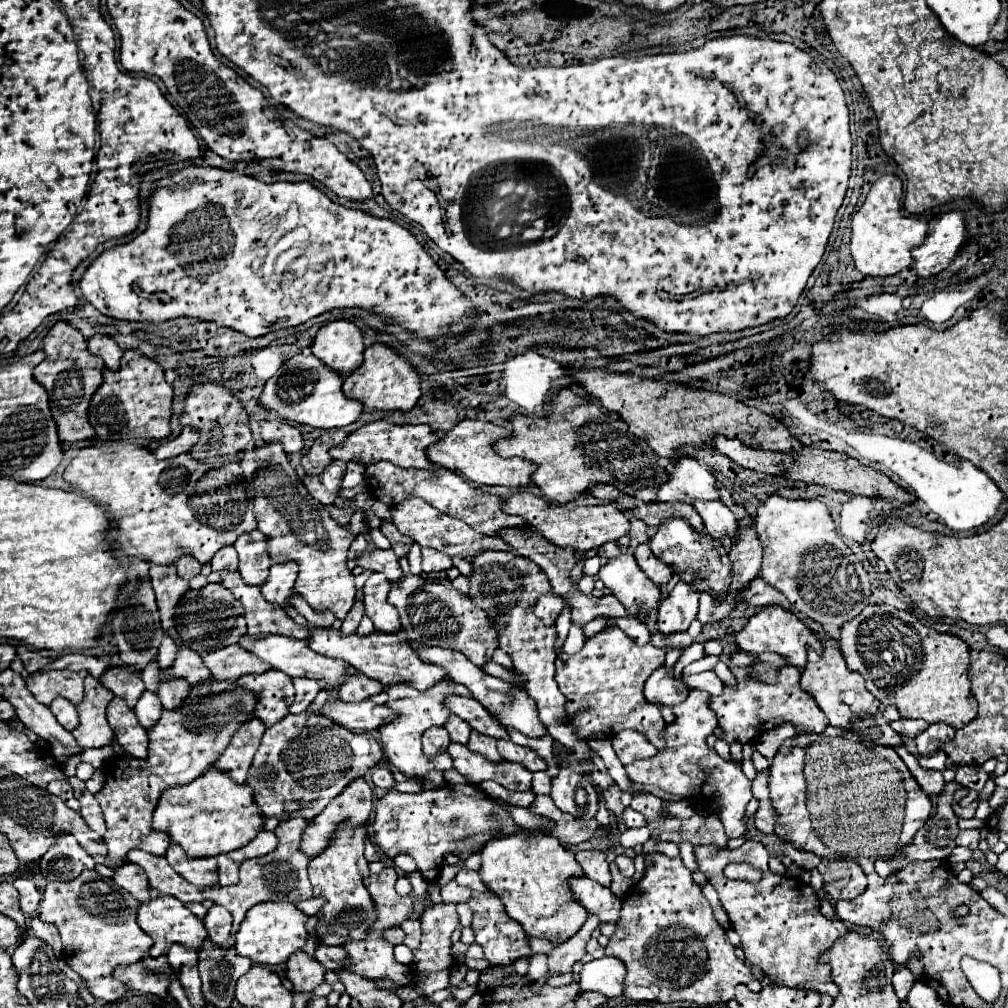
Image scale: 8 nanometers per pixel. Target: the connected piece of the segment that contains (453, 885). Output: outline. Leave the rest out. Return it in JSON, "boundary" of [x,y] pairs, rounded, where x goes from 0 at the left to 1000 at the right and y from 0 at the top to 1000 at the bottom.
{"boundary":[[[447,873],[443,879],[439,879],[438,891],[439,891],[439,895],[447,895],[447,897],[463,895],[467,891],[467,883],[465,881],[459,881],[451,873]]]}

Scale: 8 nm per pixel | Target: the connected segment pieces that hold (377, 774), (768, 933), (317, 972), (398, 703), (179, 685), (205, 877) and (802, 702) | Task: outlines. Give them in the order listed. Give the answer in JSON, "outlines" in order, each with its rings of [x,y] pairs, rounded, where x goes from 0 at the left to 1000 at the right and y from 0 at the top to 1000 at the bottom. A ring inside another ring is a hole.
{"outlines":[[[[372,760],[372,764],[368,764],[368,774],[372,776],[372,780],[382,782],[382,784],[390,784],[394,778],[390,772],[390,766],[384,762],[378,762],[378,760]]],[[[739,835],[735,841],[731,841],[731,843],[723,843],[723,841],[711,841],[711,839],[689,839],[688,841],[688,847],[689,847],[689,855],[691,855],[691,859],[693,859],[693,863],[701,869],[701,873],[709,879],[709,883],[711,883],[711,887],[713,887],[713,893],[715,893],[715,897],[717,897],[717,901],[721,903],[721,907],[723,907],[723,911],[725,911],[725,917],[727,917],[727,923],[735,929],[735,938],[737,938],[737,942],[739,942],[739,950],[747,956],[747,958],[753,958],[769,976],[777,976],[777,978],[783,978],[783,980],[797,980],[799,976],[804,974],[820,974],[823,968],[824,973],[824,958],[820,956],[814,956],[813,954],[813,946],[814,944],[820,944],[826,937],[828,937],[828,933],[830,931],[834,931],[834,929],[838,929],[840,927],[840,921],[836,919],[836,915],[834,913],[820,913],[814,905],[813,905],[813,891],[811,891],[811,887],[809,887],[809,883],[803,879],[803,877],[799,877],[799,875],[795,875],[793,871],[785,871],[785,869],[771,869],[771,867],[767,867],[765,863],[763,863],[763,859],[761,859],[761,855],[763,855],[763,845],[759,843],[759,839],[757,837],[753,837],[753,835]],[[723,855],[745,855],[747,859],[751,859],[755,865],[757,865],[757,873],[755,875],[751,875],[751,877],[745,877],[745,875],[733,875],[733,873],[723,873],[723,871],[719,871],[717,869],[717,861],[723,857]]],[[[295,942],[283,956],[283,966],[291,974],[291,984],[311,984],[316,976],[320,976],[322,960],[311,948]]],[[[436,677],[436,681],[432,681],[432,685],[424,685],[424,688],[416,687],[416,685],[408,685],[408,681],[384,681],[382,688],[386,690],[384,700],[388,700],[388,704],[396,706],[396,712],[392,712],[390,716],[378,720],[376,728],[378,728],[378,738],[380,744],[386,752],[386,756],[396,762],[402,770],[406,772],[418,772],[422,770],[426,764],[445,764],[447,760],[447,750],[443,746],[436,748],[430,754],[424,754],[420,744],[418,744],[418,728],[428,722],[428,720],[441,720],[441,716],[445,714],[447,706],[441,700],[441,692],[447,688],[453,690],[467,690],[467,687],[461,681],[455,681],[451,677]]],[[[168,675],[160,677],[158,681],[158,694],[162,696],[162,702],[166,704],[176,704],[182,700],[182,696],[188,692],[188,681],[182,675]]],[[[168,839],[166,843],[166,855],[174,861],[176,867],[180,867],[186,875],[193,879],[211,879],[215,877],[215,853],[213,851],[186,851],[182,843],[176,839]]],[[[735,645],[725,649],[723,665],[731,675],[731,681],[717,681],[717,687],[709,690],[709,708],[717,726],[713,730],[715,734],[719,734],[721,738],[751,736],[755,728],[779,716],[785,716],[791,722],[791,728],[814,728],[822,720],[818,708],[809,700],[809,696],[805,696],[805,692],[801,692],[801,688],[797,688],[793,681],[795,667],[791,663],[775,661],[771,675],[761,679],[745,673],[747,657],[751,657],[751,653]]]]}

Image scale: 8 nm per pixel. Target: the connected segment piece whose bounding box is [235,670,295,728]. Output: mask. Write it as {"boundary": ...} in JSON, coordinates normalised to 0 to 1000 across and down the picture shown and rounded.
{"boundary":[[[267,665],[261,669],[245,669],[241,673],[235,673],[233,677],[253,688],[255,698],[251,710],[255,710],[265,722],[285,710],[287,700],[293,692],[289,671],[277,665]]]}

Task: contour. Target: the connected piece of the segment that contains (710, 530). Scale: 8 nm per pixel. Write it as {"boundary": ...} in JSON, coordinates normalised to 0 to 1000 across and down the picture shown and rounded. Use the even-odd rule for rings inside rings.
{"boundary":[[[689,498],[689,506],[699,518],[699,530],[725,542],[731,536],[731,516],[717,498]]]}

